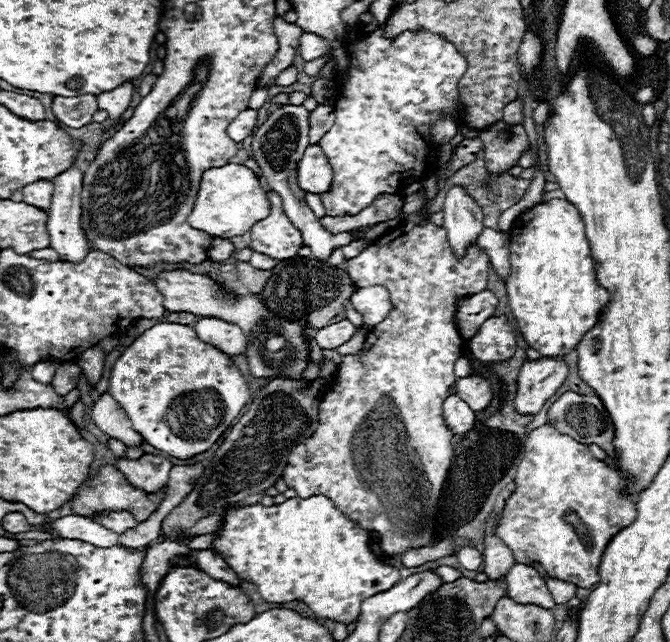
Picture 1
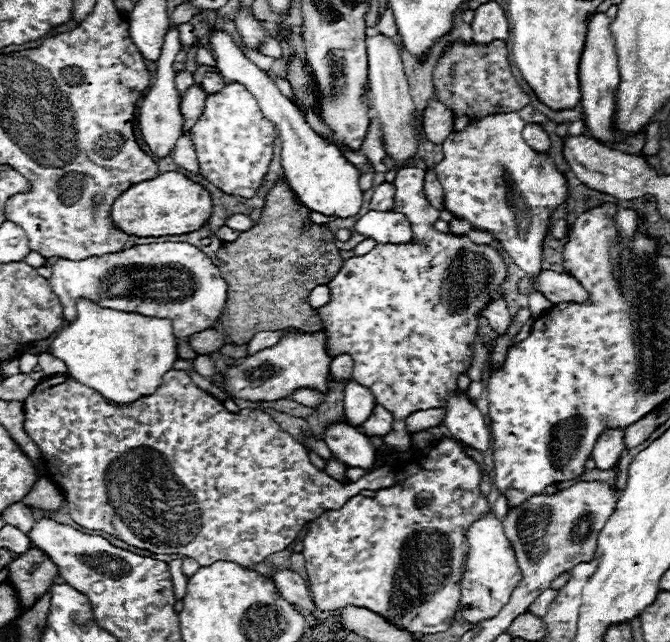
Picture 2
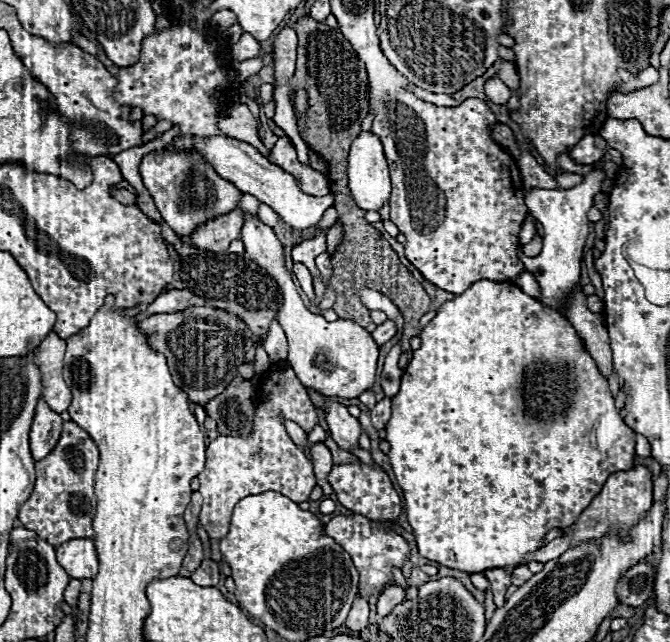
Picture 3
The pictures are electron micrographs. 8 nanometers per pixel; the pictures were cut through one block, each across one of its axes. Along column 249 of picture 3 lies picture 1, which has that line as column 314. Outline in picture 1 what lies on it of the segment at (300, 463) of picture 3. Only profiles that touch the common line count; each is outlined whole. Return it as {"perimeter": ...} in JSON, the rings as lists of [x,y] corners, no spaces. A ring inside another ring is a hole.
{"perimeter":[[[422,214],[410,216],[406,218],[396,230],[392,230],[390,234],[380,236],[376,242],[368,244],[356,258],[344,260],[346,270],[352,278],[352,282],[358,288],[366,288],[366,286],[384,286],[390,292],[392,298],[392,314],[388,314],[388,318],[384,322],[380,322],[380,326],[372,328],[366,336],[364,348],[360,354],[354,356],[344,356],[338,368],[338,378],[330,384],[330,388],[326,390],[326,394],[322,396],[320,402],[320,426],[316,430],[316,434],[308,440],[304,440],[302,444],[298,444],[290,454],[288,454],[288,464],[284,466],[282,478],[286,482],[288,488],[294,488],[296,494],[300,498],[310,498],[310,496],[326,496],[334,502],[334,506],[352,522],[356,522],[360,528],[368,530],[368,532],[378,532],[380,534],[380,546],[386,554],[404,554],[412,548],[424,548],[428,544],[434,544],[440,540],[438,536],[438,526],[436,526],[436,518],[440,512],[440,498],[442,498],[442,488],[452,464],[452,456],[454,456],[454,446],[452,446],[452,438],[454,434],[448,430],[446,420],[442,416],[442,404],[444,400],[450,396],[448,388],[454,384],[456,376],[454,376],[454,364],[456,360],[462,356],[462,338],[454,326],[454,312],[456,312],[456,302],[458,298],[466,296],[466,294],[476,294],[480,290],[486,288],[488,282],[488,270],[490,270],[490,262],[488,256],[474,244],[472,248],[468,248],[464,258],[456,258],[450,250],[450,244],[446,240],[446,230],[442,226],[432,224],[430,220],[422,218]]]}

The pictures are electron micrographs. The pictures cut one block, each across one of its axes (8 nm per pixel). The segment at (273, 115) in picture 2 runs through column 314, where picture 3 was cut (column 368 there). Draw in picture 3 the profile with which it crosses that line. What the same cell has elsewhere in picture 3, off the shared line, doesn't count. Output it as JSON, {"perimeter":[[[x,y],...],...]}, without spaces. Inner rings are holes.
{"perimeter":[[[362,132],[352,142],[350,156],[348,156],[348,188],[352,192],[354,202],[366,212],[380,212],[382,206],[388,204],[392,184],[390,184],[388,166],[386,166],[384,154],[382,154],[382,144],[380,144],[378,136],[374,136],[372,132]]]}

